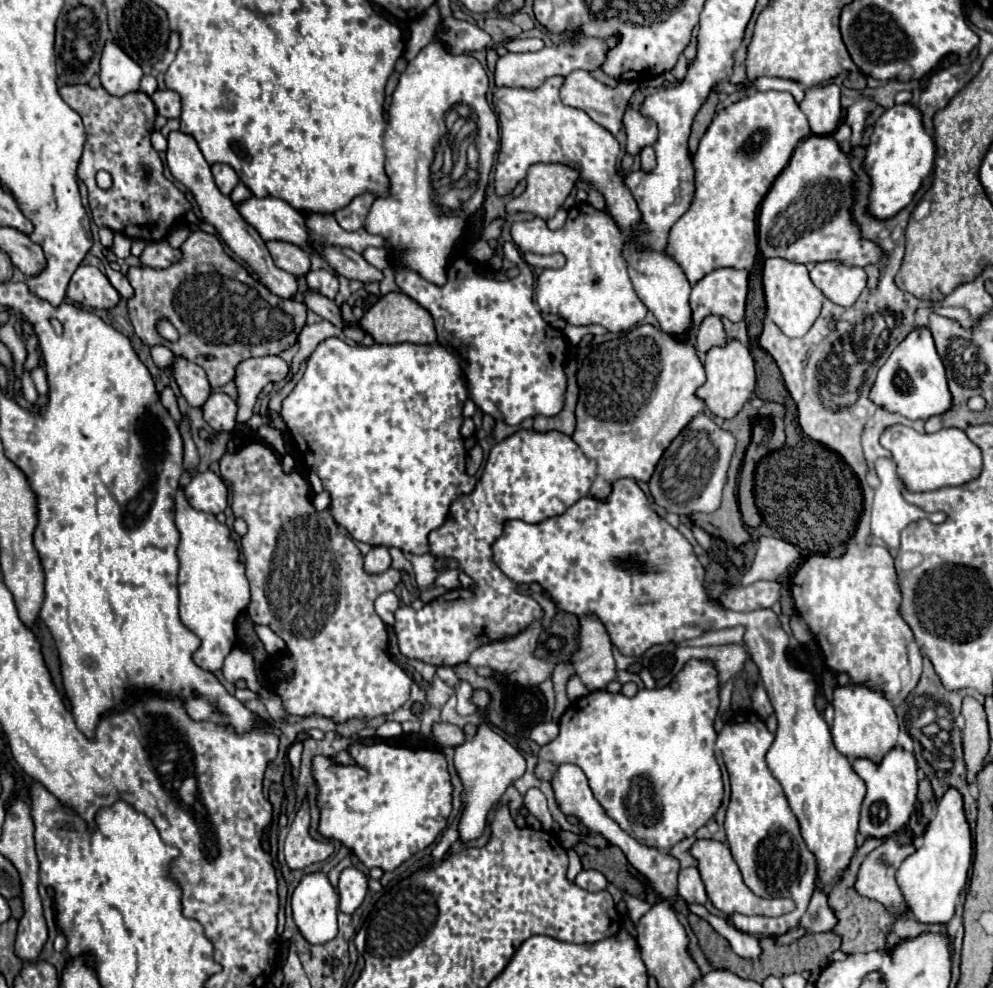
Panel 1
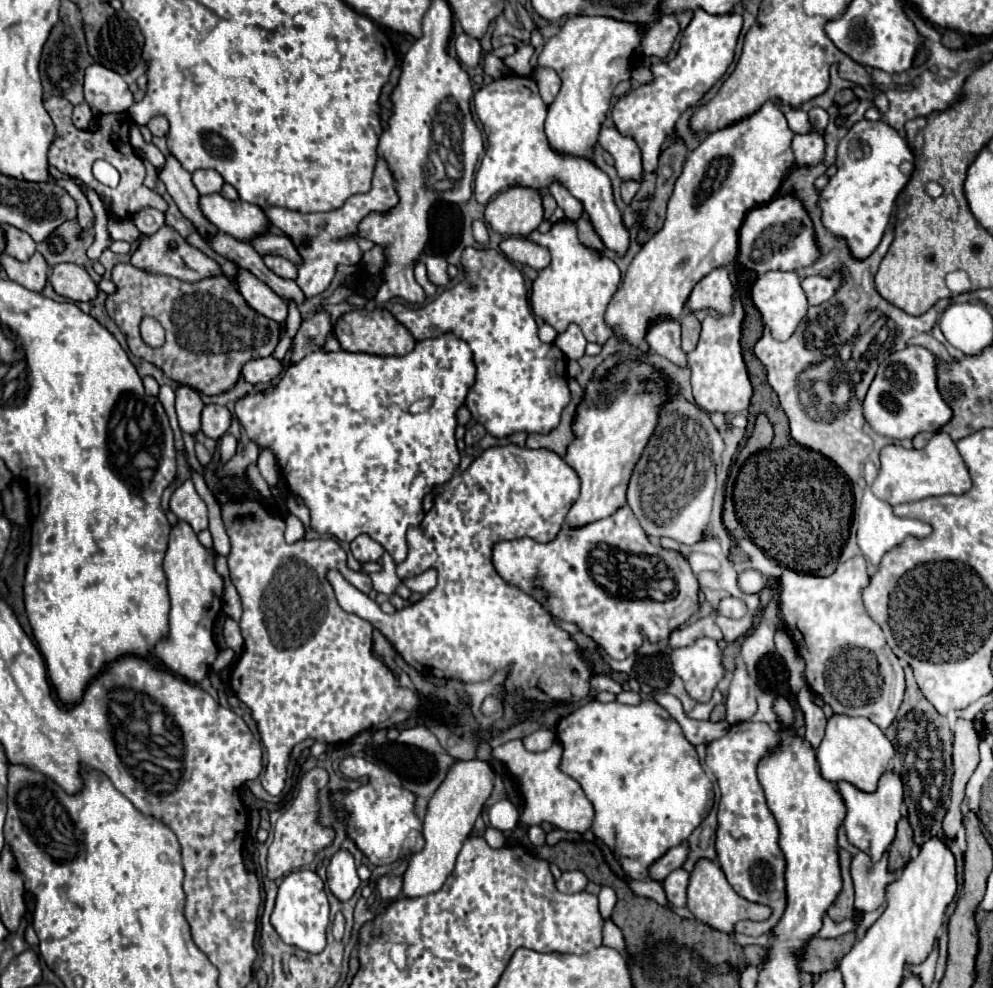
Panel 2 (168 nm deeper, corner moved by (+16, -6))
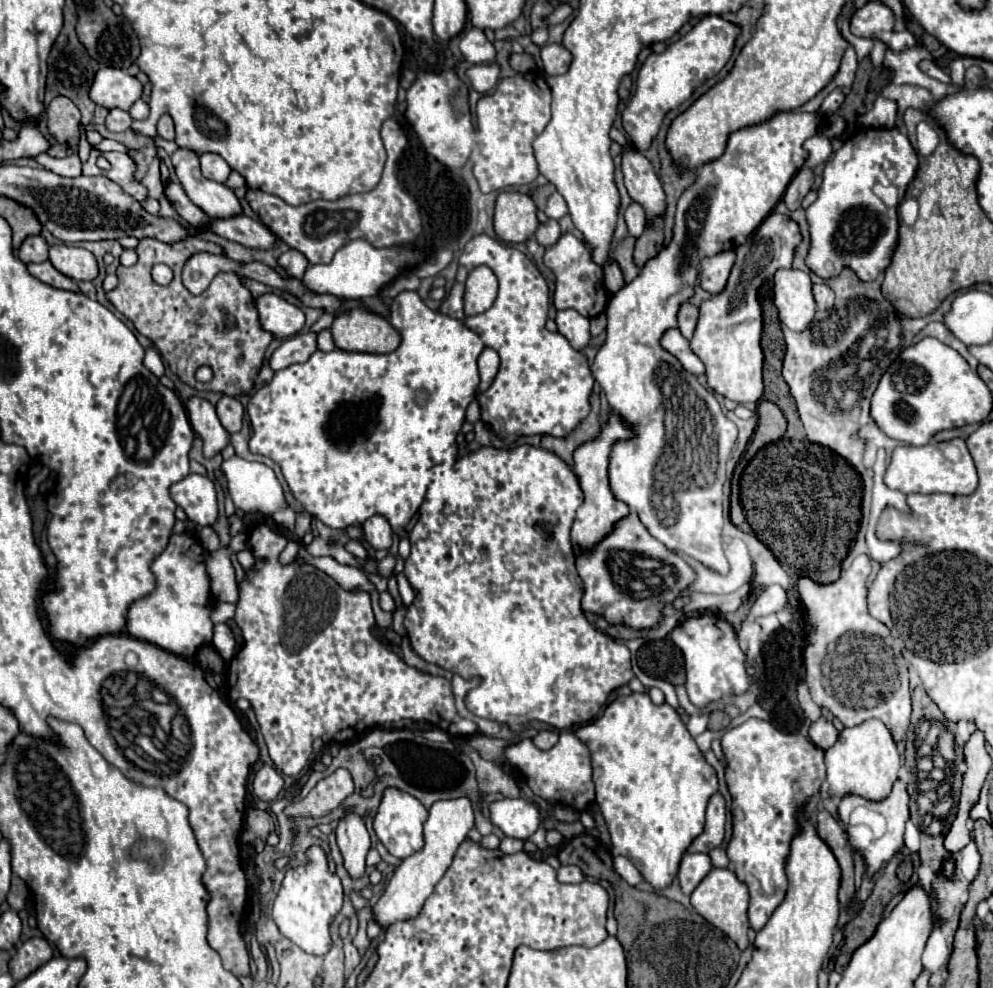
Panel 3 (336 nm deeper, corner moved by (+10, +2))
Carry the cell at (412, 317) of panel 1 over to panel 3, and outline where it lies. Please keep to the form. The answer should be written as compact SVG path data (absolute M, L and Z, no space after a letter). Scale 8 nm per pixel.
M354 307L338 313L332 323L334 345L342 351L358 353L392 353L400 345L400 333L366 307Z

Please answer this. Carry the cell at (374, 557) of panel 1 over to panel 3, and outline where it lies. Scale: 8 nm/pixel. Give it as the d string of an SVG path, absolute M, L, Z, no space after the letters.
M374 515L368 521L364 521L362 527L366 533L366 541L372 549L390 549L392 541L394 541L394 533L392 533L392 527L386 517Z

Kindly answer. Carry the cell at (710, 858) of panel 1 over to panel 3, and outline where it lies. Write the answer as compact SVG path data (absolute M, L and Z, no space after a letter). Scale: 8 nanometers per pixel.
M714 867L704 879L702 883L694 889L694 893L690 895L690 903L692 907L708 921L712 923L714 927L718 927L720 931L724 931L730 939L734 939L734 943L740 947L740 949L746 949L748 947L748 903L750 903L750 897L748 897L748 887L738 881L738 877L730 871L730 869L718 869Z

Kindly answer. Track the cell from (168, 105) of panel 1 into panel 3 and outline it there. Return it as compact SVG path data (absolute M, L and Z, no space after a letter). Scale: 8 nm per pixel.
M162 115L158 121L158 137L166 141L174 141L174 121L170 115Z

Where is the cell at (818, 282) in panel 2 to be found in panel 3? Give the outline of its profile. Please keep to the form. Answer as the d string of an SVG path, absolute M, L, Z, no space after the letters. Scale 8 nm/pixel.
M814 285L814 299L818 309L834 307L834 291L828 285Z

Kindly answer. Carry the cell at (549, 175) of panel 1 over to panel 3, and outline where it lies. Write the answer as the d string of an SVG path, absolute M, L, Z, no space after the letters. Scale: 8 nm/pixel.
M500 193L494 211L494 231L502 243L524 243L538 227L536 205L524 193Z

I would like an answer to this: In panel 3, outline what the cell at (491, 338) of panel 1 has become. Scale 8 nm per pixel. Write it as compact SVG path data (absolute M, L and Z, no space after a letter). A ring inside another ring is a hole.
M476 235L474 239L470 239L466 243L458 263L460 263L460 267L458 267L456 283L450 289L450 295L442 301L440 311L450 317L462 319L466 327L470 327L474 333L480 335L484 345L496 349L500 355L500 371L498 371L492 387L478 397L480 411L482 411L480 419L484 423L488 423L492 427L494 435L500 437L508 445L524 435L566 437L590 413L590 393L594 387L594 377L590 373L586 355L582 351L576 351L564 335L550 333L544 325L544 321L548 319L548 305L550 305L550 291L548 291L544 277L540 275L536 265L524 253L520 253L514 247L504 247L500 241L496 241L488 235ZM480 265L486 265L494 271L494 275L498 279L498 297L496 297L496 303L488 311L474 315L474 317L466 317L464 315L464 283L466 283L468 273Z

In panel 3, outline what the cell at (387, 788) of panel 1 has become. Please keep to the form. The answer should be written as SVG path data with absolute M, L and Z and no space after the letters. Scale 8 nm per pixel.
M386 789L382 803L378 807L378 813L374 817L374 831L376 831L378 839L382 841L382 845L394 857L404 859L424 847L422 825L424 825L426 817L428 817L428 811L422 803L418 803L418 799L414 799L412 795L406 795L404 791L398 791L398 789Z

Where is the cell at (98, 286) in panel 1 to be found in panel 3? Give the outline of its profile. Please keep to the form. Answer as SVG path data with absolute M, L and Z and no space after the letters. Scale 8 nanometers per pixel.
M64 243L52 245L50 263L60 273L76 281L92 281L98 275L98 265L96 265L94 255L82 247L70 247Z

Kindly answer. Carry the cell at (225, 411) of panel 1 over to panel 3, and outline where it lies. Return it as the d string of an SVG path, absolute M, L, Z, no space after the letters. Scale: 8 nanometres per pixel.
M224 395L216 405L216 413L218 413L218 419L222 421L222 425L228 433L238 433L242 429L244 407L238 399Z

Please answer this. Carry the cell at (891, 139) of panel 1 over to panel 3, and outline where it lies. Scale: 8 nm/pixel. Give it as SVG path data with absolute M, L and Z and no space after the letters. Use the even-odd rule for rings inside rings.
M864 129L862 133L846 141L842 149L838 149L832 155L832 159L826 163L822 173L822 183L816 191L816 201L806 209L806 221L810 227L810 251L806 257L808 269L822 279L832 279L832 277L838 277L844 267L850 267L858 275L858 279L876 281L878 275L890 265L890 259L898 241L900 221L898 221L896 209L886 207L882 199L872 193L872 187L874 183L882 183L882 185L894 183L900 195L904 195L908 185L916 177L916 171L918 171L918 155L910 145L908 137L898 129ZM888 167L898 169L898 177L894 181L886 177Z

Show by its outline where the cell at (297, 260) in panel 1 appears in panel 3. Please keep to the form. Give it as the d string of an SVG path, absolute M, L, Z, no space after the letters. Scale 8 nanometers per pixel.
M290 249L290 251L286 251L286 253L280 255L278 265L284 267L284 271L286 271L288 275L292 275L292 277L296 277L296 279L302 279L302 275L304 275L304 271L306 271L306 267L308 267L308 259L306 259L300 251Z

